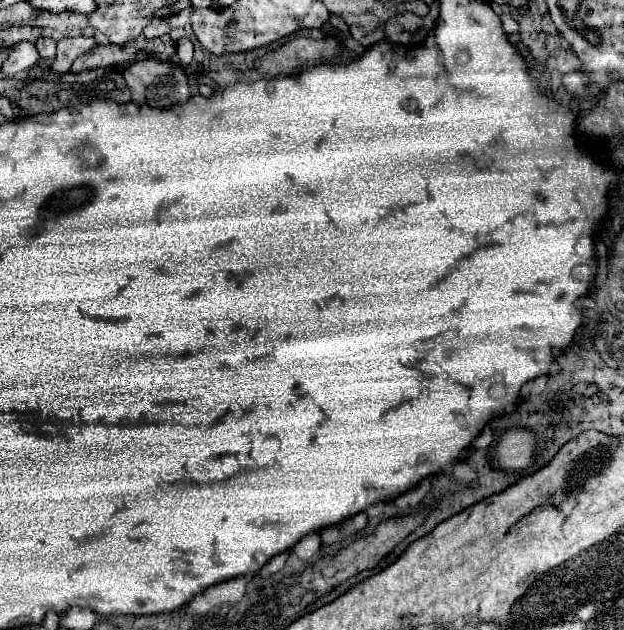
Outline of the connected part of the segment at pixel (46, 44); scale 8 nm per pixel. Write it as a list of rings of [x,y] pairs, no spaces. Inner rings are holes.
[[[39,37],[37,39],[37,49],[39,49],[39,55],[43,57],[43,59],[53,59],[55,57],[55,41],[51,39],[51,37]]]

